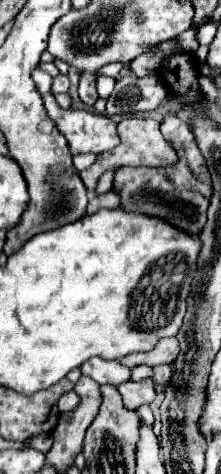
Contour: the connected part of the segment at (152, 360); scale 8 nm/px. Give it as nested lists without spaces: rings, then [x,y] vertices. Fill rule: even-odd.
[[[170,337],[170,339],[160,341],[160,345],[156,345],[152,351],[148,351],[148,353],[132,353],[132,355],[120,359],[120,363],[126,365],[126,367],[136,367],[136,365],[154,367],[154,365],[160,365],[160,363],[170,365],[178,357],[178,351],[180,351],[178,339]]]

